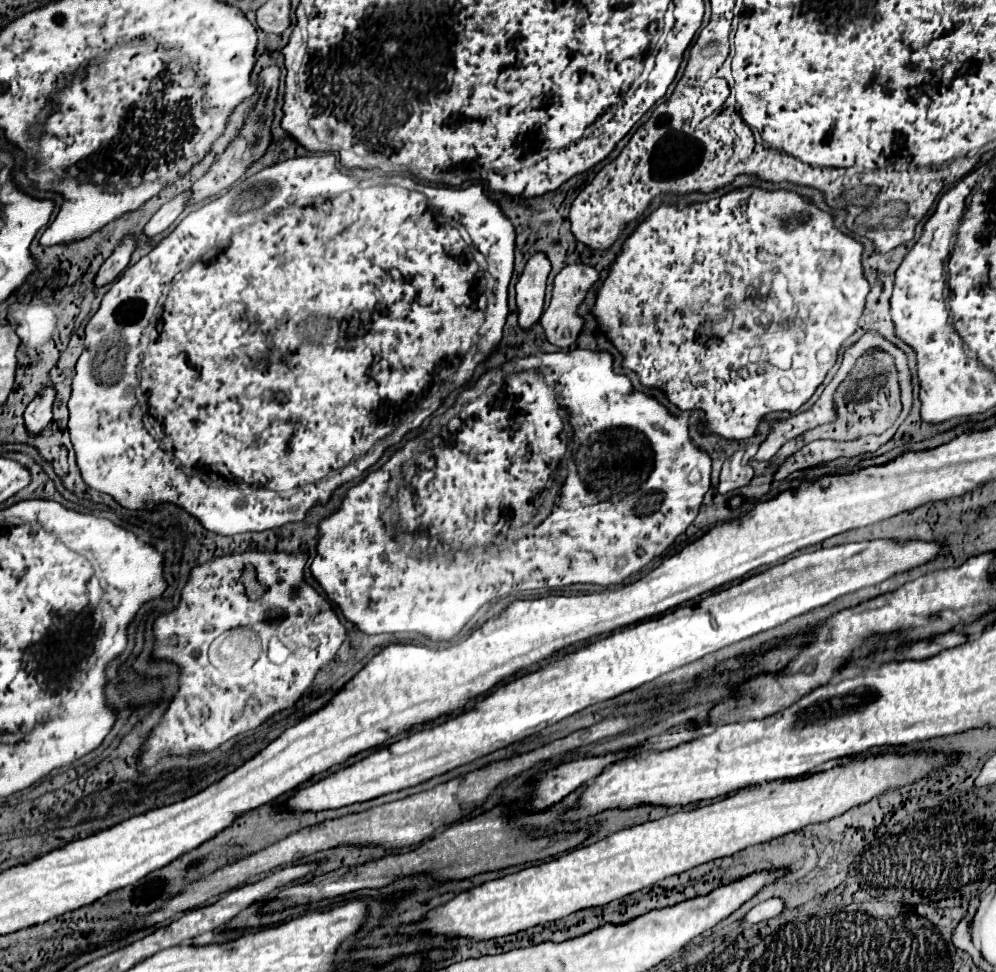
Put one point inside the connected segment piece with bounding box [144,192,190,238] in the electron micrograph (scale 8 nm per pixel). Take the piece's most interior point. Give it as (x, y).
(171, 210)

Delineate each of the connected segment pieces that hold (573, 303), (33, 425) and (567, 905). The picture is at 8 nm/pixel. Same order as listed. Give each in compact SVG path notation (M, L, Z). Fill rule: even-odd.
M570 264L556 276L554 290L552 290L552 302L540 318L540 324L542 324L550 344L560 346L560 348L568 348L576 342L576 336L580 334L582 324L584 324L582 318L576 314L576 308L582 304L582 300L586 298L588 288L596 280L598 280L598 272L592 266L586 266L586 264ZM578 290L584 290L584 292L578 292Z
M44 388L26 408L24 424L30 434L42 432L52 420L52 404L54 404L54 390Z
M926 750L906 754L884 752L870 754L866 758L852 756L844 766L810 774L806 778L744 788L708 806L624 828L600 842L574 848L554 860L484 882L482 886L458 894L448 904L434 908L422 922L402 926L400 932L416 934L428 930L444 936L486 940L514 934L530 926L548 924L582 908L606 906L612 900L620 900L632 892L654 886L666 876L680 874L714 858L732 856L748 846L796 832L808 824L832 820L888 790L922 780L928 772L944 770L956 760L958 752Z

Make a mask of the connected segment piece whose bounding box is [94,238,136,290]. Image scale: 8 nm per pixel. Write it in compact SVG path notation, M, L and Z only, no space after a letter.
M124 238L122 244L112 252L112 256L100 266L96 278L94 278L94 288L102 288L106 284L112 284L116 280L116 276L128 266L130 262L130 254L136 248L136 242L132 238Z

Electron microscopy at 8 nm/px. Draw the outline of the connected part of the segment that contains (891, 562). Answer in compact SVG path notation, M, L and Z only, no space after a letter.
M874 540L836 546L832 550L822 548L816 552L796 554L788 562L750 576L728 590L708 594L696 606L682 606L660 618L640 622L634 628L600 638L578 652L566 654L534 672L514 678L490 692L484 700L476 702L474 708L468 708L442 724L434 724L430 728L426 726L420 732L416 730L408 738L378 748L364 760L298 790L288 800L288 808L294 812L336 810L354 802L372 800L382 794L416 786L432 776L444 774L494 750L520 742L526 736L532 736L592 704L630 692L724 646L776 628L790 618L836 600L838 596L880 584L898 572L922 566L930 562L936 552L936 544L920 540L904 544Z

